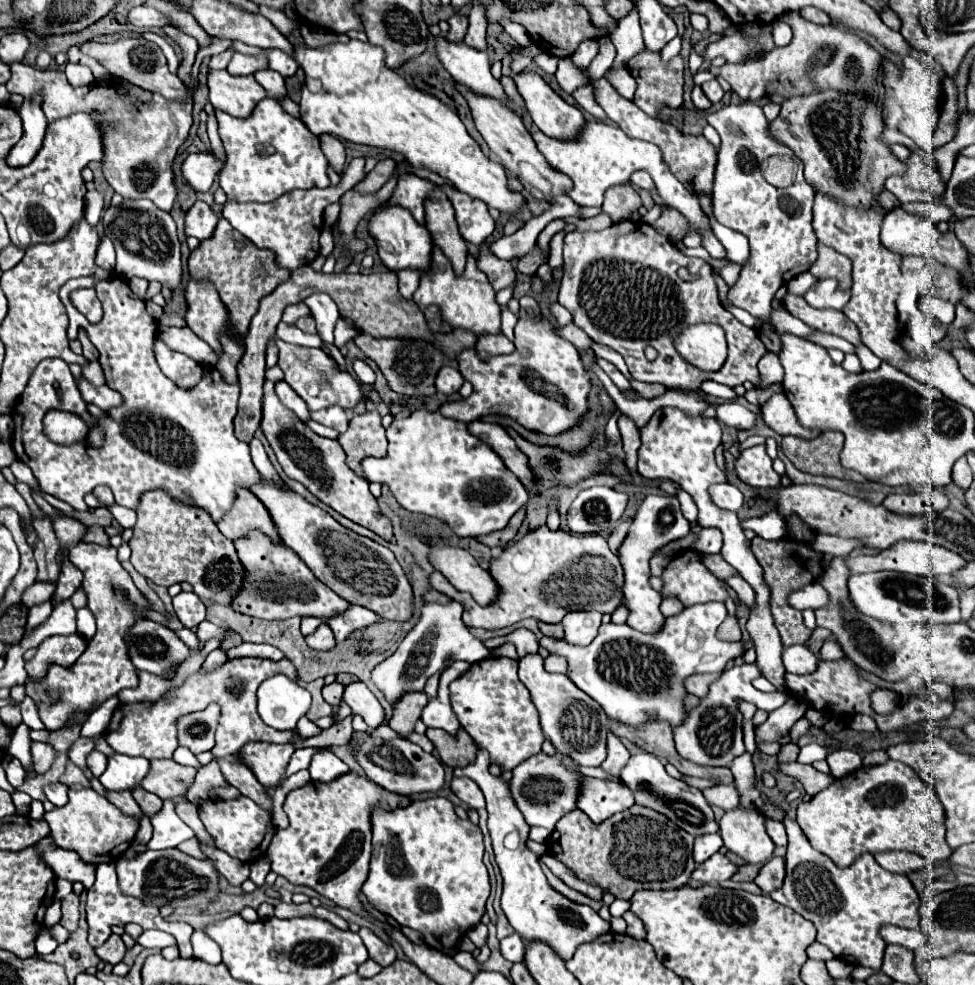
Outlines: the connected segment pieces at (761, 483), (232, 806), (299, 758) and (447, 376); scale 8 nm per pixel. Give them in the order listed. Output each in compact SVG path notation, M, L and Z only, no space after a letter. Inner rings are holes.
M751 446L735 460L735 474L741 482L759 488L777 488L779 474L773 470L773 460L767 456L765 446Z
M239 796L235 800L205 800L205 804L199 806L199 818L205 824L205 830L213 838L215 846L229 856L241 860L241 862L253 862L261 856L265 856L269 842L275 834L275 826L271 822L271 812L255 804L251 798Z
M301 748L295 750L285 772L285 778L291 776L302 769L308 769L312 756L318 751L318 748Z
M441 368L439 374L437 374L437 380L435 380L435 386L437 386L437 392L443 392L443 394L455 394L459 392L459 388L463 386L463 376L459 374L457 368Z

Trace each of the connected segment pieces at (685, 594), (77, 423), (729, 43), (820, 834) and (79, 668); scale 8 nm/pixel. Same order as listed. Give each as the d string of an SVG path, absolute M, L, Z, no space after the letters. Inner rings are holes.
M683 552L663 572L663 596L677 596L683 606L693 606L709 600L725 600L729 596L723 580L715 578L701 562L701 554Z
M51 410L45 420L45 434L55 440L57 444L75 444L79 442L87 430L87 424L69 412L61 412L61 410Z
M763 24L761 36L745 36L741 32L735 32L733 36L723 36L719 42L707 46L703 58L705 64L709 64L717 56L723 56L731 64L741 64L745 56L761 56L761 52L769 52L769 48L775 48L773 26Z
M887 760L877 766L863 766L797 808L797 824L809 844L827 854L837 866L849 866L863 852L907 850L921 854L929 864L947 860L953 850L945 842L945 812L937 792L913 776L903 762Z
M79 542L69 550L69 560L83 572L83 590L87 592L87 608L93 612L97 620L97 634L89 640L87 650L81 654L81 658L71 668L59 668L51 666L45 682L33 682L27 680L25 688L27 694L35 700L39 708L39 716L47 730L55 731L63 728L67 720L73 716L73 712L89 710L91 706L99 706L107 698L115 696L123 688L135 688L139 684L137 670L129 660L127 654L127 642L125 632L141 620L141 612L149 610L147 600L143 594L135 588L131 576L123 570L123 566L117 560L117 550L111 546L99 546L99 544L85 544ZM47 690L57 690L61 694L61 700L57 704L51 704L47 698Z

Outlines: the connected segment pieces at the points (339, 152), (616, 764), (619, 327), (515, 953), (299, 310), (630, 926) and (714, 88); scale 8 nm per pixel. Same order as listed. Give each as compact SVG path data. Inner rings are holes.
M327 134L327 136L321 136L319 142L321 142L321 150L323 150L325 158L329 160L329 164L343 164L345 162L345 148L339 138L333 138Z
M609 732L607 736L607 760L601 764L601 768L609 774L613 774L615 778L619 778L621 768L625 766L625 762L629 760L629 752L627 748L621 744L621 740L617 736L613 736Z
M629 220L601 232L569 232L563 238L563 262L559 304L571 312L573 322L593 342L619 352L635 380L689 389L699 388L705 380L715 380L731 388L747 380L751 384L759 382L757 362L767 350L757 330L743 326L721 306L713 266L701 258L681 254L669 238L657 234L649 224ZM679 266L685 266L699 278L683 282L677 276ZM699 322L717 322L727 334L727 362L719 372L701 372L689 366L673 348L673 338ZM647 346L659 352L657 360L649 362L645 358Z
M511 934L511 936L507 936L507 938L501 940L499 950L501 950L503 958L509 960L509 962L523 962L523 956L525 956L525 942L521 940L521 936Z
M304 302L293 304L293 306L287 306L285 312L283 312L283 322L287 324L295 324L301 316L309 316L310 310Z
M631 910L625 912L625 922L627 922L627 934L629 936L633 936L637 940L645 938L645 924L641 924L641 920Z
M713 78L713 80L709 80L709 82L705 82L703 86L703 92L705 92L705 96L715 104L715 102L721 102L721 98L723 98L723 88L719 86L719 82L717 82L717 78Z

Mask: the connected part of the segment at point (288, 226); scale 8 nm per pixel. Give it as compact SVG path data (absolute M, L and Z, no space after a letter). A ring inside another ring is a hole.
M353 158L349 162L347 172L343 174L341 182L337 186L329 186L323 190L317 190L317 188L293 190L267 204L227 200L221 214L235 230L239 230L245 238L249 238L257 248L273 250L277 254L279 266L283 266L287 270L295 270L299 266L311 264L315 260L315 256L319 254L319 234L323 230L323 210L329 204L339 202L339 198L347 190L351 190L357 182L363 180L363 166L365 166L363 158Z

